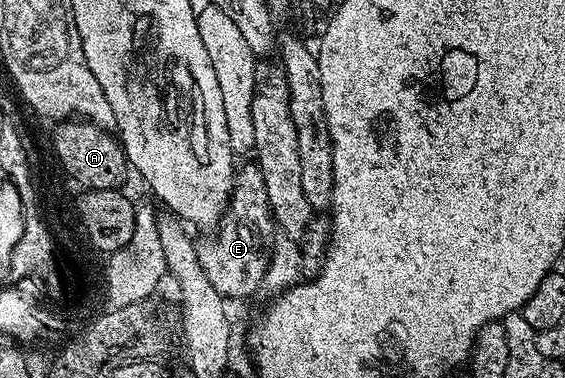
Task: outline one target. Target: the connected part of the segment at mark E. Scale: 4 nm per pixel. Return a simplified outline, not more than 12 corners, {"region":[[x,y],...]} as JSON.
{"region":[[258,162],[238,168],[223,222],[198,244],[228,301],[272,270],[277,238]]}

